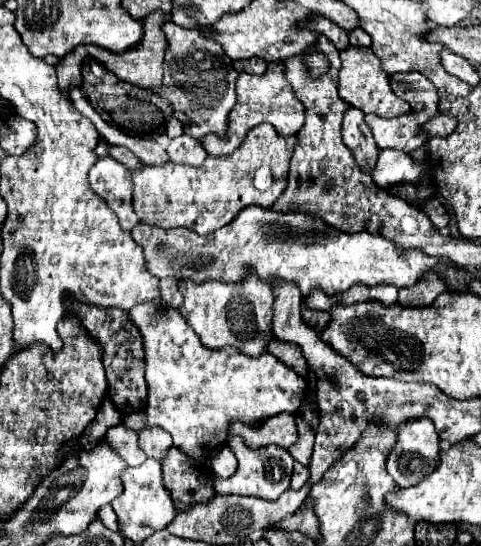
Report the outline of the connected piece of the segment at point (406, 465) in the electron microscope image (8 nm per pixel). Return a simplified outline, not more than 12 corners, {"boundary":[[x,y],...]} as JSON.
{"boundary":[[429,418],[401,424],[387,456],[399,488],[415,486],[441,460]]}

